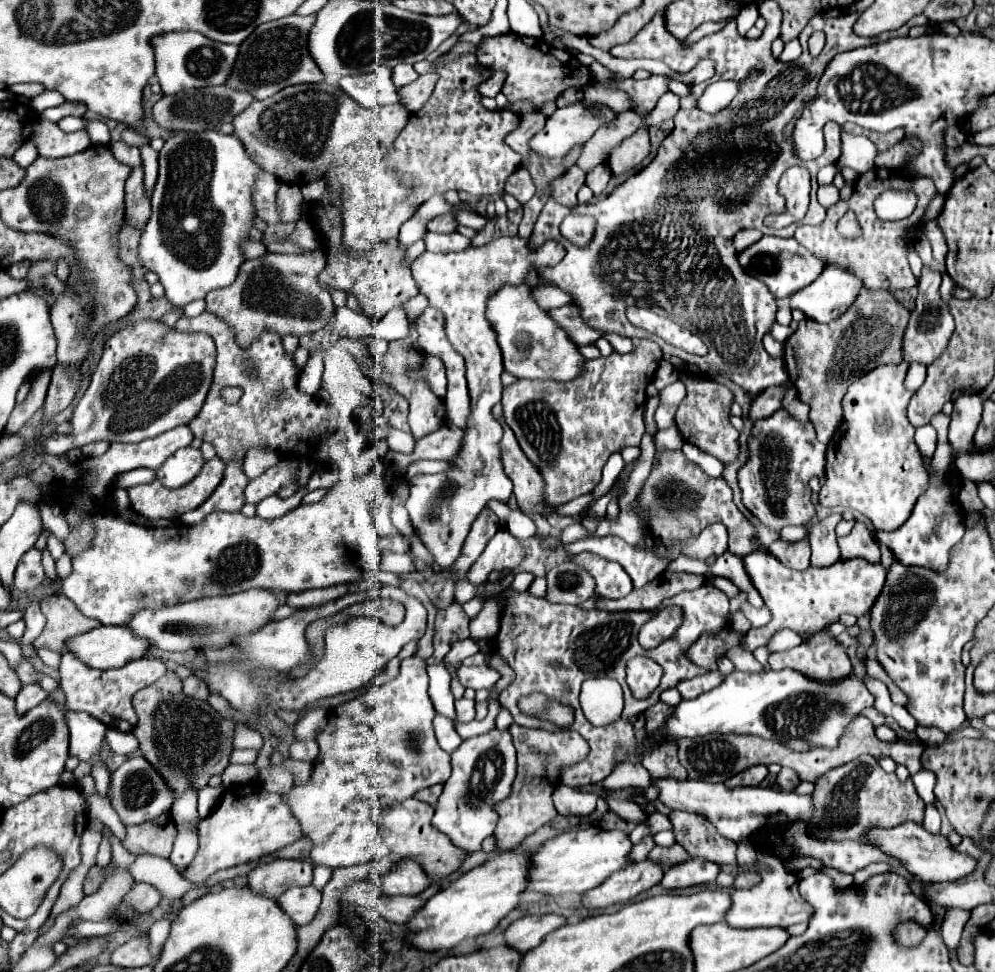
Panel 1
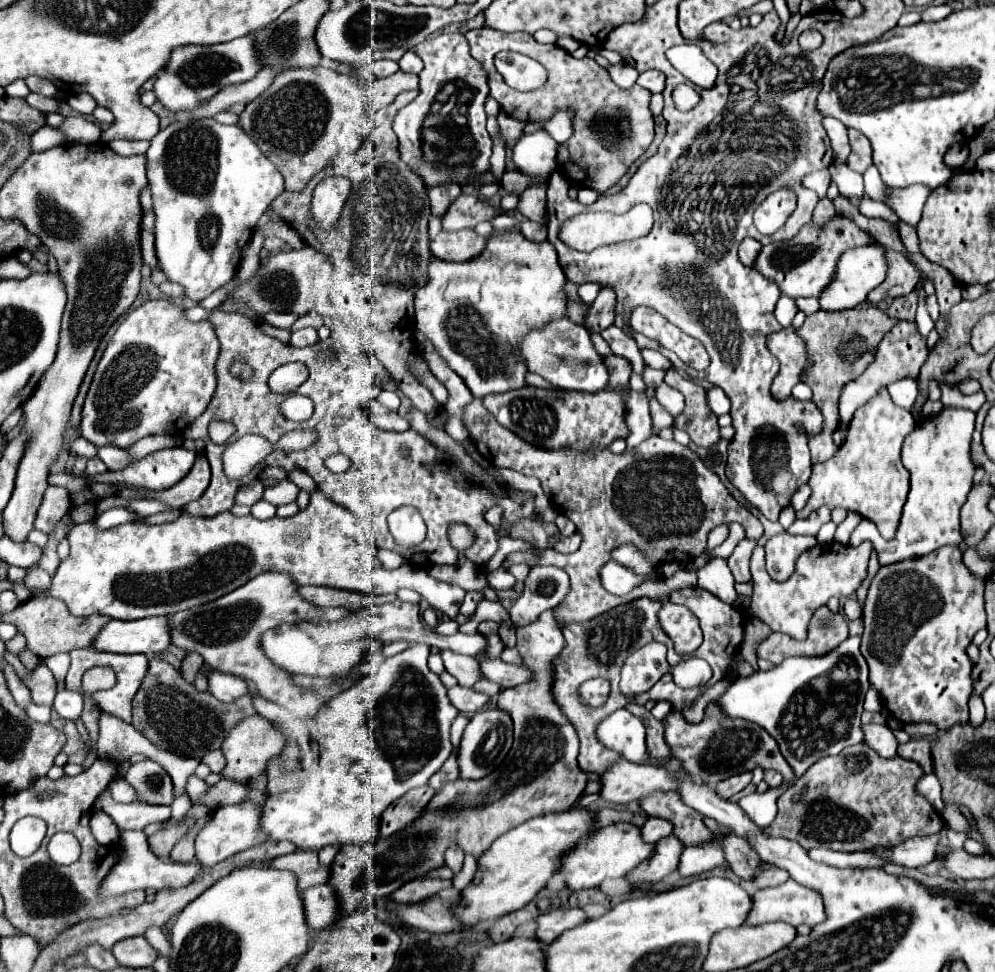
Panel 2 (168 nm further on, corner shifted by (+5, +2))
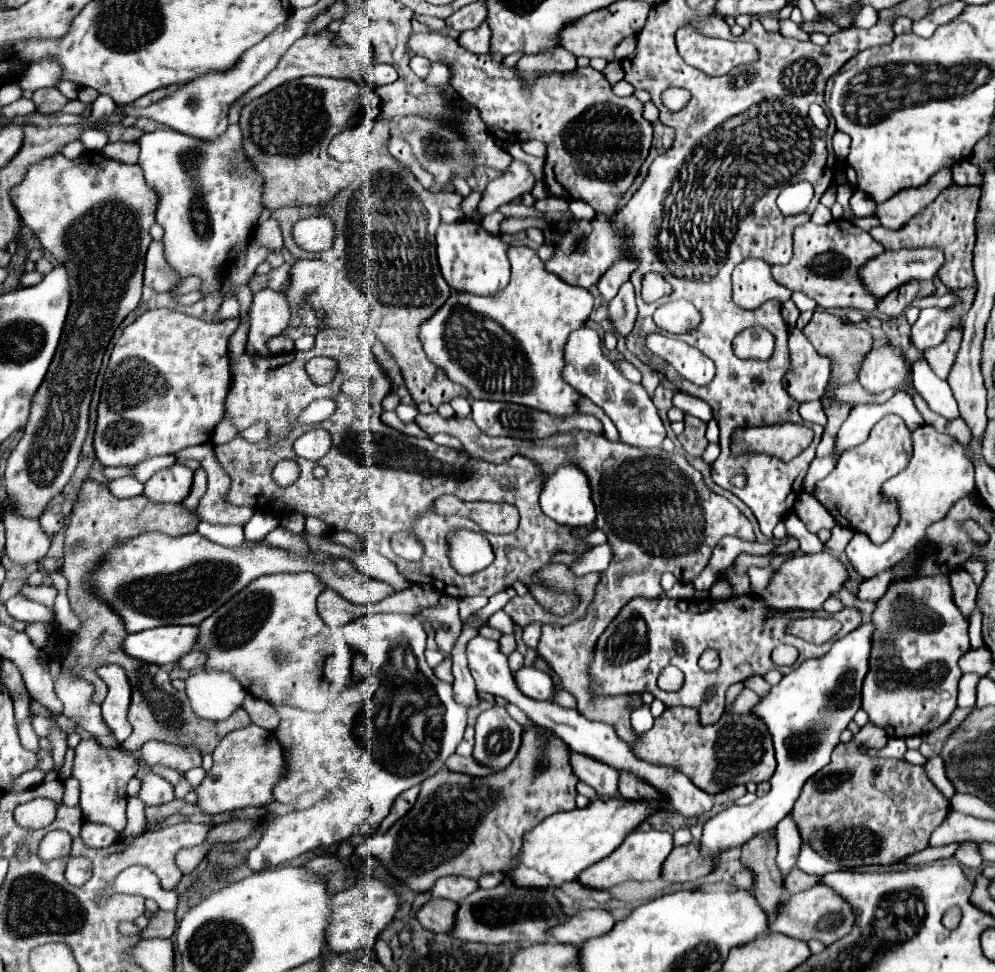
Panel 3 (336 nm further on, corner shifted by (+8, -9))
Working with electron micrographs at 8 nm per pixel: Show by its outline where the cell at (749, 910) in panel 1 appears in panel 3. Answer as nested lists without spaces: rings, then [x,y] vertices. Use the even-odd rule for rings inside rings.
[[[818,884],[810,890],[804,890],[800,894],[788,896],[788,900],[784,900],[782,912],[778,912],[778,918],[774,922],[770,922],[770,930],[772,932],[780,932],[798,940],[820,940],[826,946],[834,944],[834,940],[840,940],[842,936],[850,934],[850,928],[854,924],[854,910],[850,908],[850,904],[846,904],[846,900],[842,900],[842,896],[838,896],[838,892],[826,888],[826,884]]]

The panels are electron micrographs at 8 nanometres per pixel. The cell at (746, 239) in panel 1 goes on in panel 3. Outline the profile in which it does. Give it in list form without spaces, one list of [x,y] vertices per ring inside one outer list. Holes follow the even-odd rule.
[[[744,260],[738,264],[732,274],[732,284],[734,302],[742,308],[758,308],[768,300],[784,302],[792,296],[786,286],[772,278],[770,266],[762,260]]]

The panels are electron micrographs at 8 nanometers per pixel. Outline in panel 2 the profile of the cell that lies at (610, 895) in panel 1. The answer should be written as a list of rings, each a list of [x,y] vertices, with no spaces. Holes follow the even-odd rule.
[[[669,835],[657,841],[657,849],[653,851],[653,857],[649,857],[649,861],[643,861],[641,865],[637,865],[637,869],[633,869],[633,873],[629,873],[627,883],[631,889],[643,885],[643,883],[657,883],[661,881],[665,875],[669,875],[677,863],[679,863],[679,855],[683,851],[683,843]]]

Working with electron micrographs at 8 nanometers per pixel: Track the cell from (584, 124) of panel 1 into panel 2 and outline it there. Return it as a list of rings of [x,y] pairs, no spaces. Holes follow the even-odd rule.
[[[537,129],[517,141],[513,161],[527,175],[549,175],[557,169],[557,145],[545,129]]]

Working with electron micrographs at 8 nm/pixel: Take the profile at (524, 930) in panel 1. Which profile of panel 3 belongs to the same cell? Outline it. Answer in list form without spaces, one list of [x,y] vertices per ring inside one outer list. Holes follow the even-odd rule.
[[[582,910],[576,916],[568,918],[564,924],[558,924],[548,930],[548,936],[562,944],[580,946],[590,938],[598,938],[614,928],[616,920],[610,910]]]

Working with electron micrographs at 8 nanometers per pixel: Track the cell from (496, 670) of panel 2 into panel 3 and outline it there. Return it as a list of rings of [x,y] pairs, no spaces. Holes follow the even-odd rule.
[[[522,668],[514,672],[518,688],[534,698],[534,700],[552,700],[556,692],[556,684],[548,672],[542,672],[538,668]]]

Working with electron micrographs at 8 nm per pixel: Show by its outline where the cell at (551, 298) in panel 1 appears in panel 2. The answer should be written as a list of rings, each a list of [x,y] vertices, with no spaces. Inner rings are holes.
[[[585,283],[585,285],[581,285],[579,287],[579,297],[581,297],[581,301],[587,305],[587,303],[593,303],[595,301],[595,297],[597,297],[597,293],[599,293],[599,285],[597,283]]]

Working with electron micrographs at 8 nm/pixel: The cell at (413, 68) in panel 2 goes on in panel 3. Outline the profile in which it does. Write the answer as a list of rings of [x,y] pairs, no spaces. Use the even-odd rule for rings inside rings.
[[[412,56],[412,60],[410,60],[410,68],[420,76],[420,78],[426,78],[428,76],[428,72],[430,72],[430,60],[426,60],[426,58],[420,58],[420,56]]]

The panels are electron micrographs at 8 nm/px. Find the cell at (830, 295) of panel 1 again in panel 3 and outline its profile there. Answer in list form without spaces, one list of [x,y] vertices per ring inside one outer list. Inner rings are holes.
[[[900,248],[900,250],[886,250],[884,254],[872,258],[866,262],[860,270],[862,282],[866,288],[876,296],[882,298],[894,288],[910,282],[910,280],[932,280],[938,274],[938,268],[944,264],[944,252],[942,248]]]

